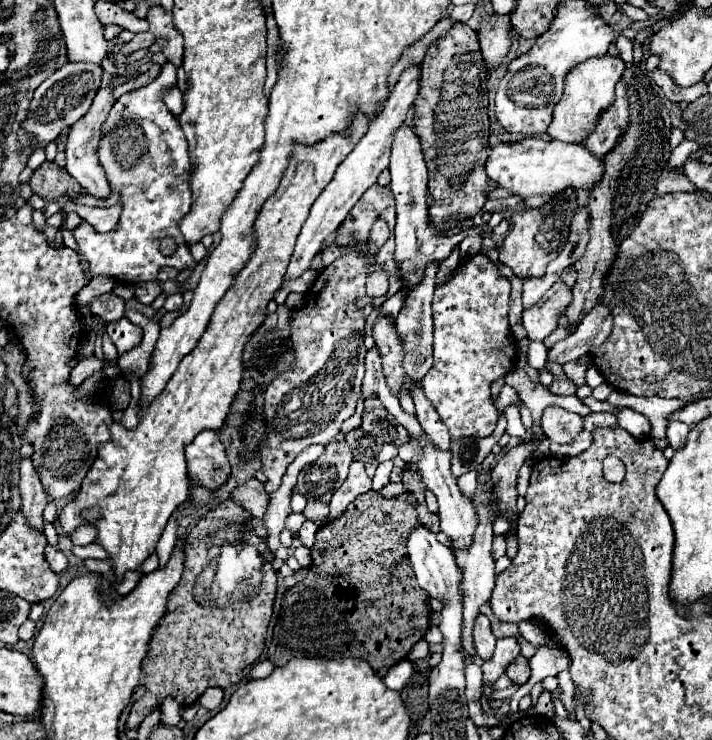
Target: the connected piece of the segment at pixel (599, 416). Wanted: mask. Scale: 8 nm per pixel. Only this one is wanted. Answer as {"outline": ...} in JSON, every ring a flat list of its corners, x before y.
{"outline":[[592,412,582,419,583,429,589,432,592,432,597,427,614,428,619,425,617,418,613,414,607,412]]}

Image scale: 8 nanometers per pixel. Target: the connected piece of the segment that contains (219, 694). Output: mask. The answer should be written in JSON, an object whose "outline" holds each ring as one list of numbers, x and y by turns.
{"outline":[[207,688,201,698,199,698,199,704,205,706,207,710,215,710,223,700,223,690,221,688]]}

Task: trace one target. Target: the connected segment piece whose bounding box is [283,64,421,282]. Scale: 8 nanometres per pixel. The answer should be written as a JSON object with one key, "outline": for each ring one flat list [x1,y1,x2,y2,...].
{"outline":[[411,64,409,68,405,68,405,72,401,74,399,82,395,84,387,104,385,104,385,110,371,120,369,124,369,130,367,134,357,142,357,146,349,152,349,156,339,164,339,168,335,170,335,176,333,180,327,184,327,188,321,192,321,196,315,200,313,208,311,208,311,214,307,218,307,222,303,224,301,228,301,234,297,238,297,244,295,244,295,252,291,256,291,262,289,262,289,268,283,276,283,282,289,282,289,280,295,280,299,278,305,270,309,270,311,266,311,260,319,254,321,250,321,244,323,240,335,232,335,228,345,220,347,212,353,208,353,204,363,196,363,192,373,186,377,182,377,176,387,168,389,164,389,154,391,154,391,140,393,140,393,132,395,128,399,128,399,124,405,120,407,116,407,110,409,106,413,104,417,92,419,92,419,80,421,80,421,66,419,64]]}

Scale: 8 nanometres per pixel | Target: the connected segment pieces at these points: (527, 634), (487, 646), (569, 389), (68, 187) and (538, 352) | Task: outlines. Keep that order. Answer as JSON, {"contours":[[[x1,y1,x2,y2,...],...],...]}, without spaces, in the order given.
{"contours":[[[530,621,519,623,519,632,528,642,536,647,544,643,544,632]],[[479,614,475,618,475,624,473,624,473,644,475,644,475,652,483,660,487,660,487,658,491,658,491,652,495,650,495,642,497,642,497,638,493,636,493,630,491,630,489,620,485,618,485,614]],[[559,376,559,378,555,378,555,380,553,380,553,384,549,386,549,390,551,390,553,394,567,396,567,394,575,394,575,392,577,392,577,386,575,386,575,384,573,384,569,378]],[[45,160,39,168,33,170,29,186,35,194,39,194,45,200,55,200,57,196,75,198,81,190,81,186,75,180,71,180,71,174,65,172,65,168,59,168,57,162,49,160]],[[531,342,529,344,529,364,534,369,540,370,545,367,548,349,543,346,543,342]]]}

